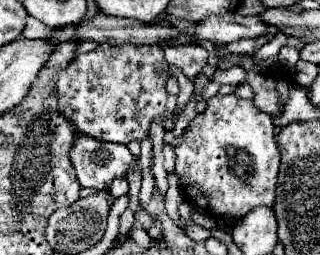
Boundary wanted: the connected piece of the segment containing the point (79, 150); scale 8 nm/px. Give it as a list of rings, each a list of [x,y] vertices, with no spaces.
[[[80,135],[74,139],[70,159],[80,185],[100,191],[102,187],[110,187],[114,179],[126,177],[126,169],[132,167],[138,157],[134,157],[126,145],[96,141]]]

